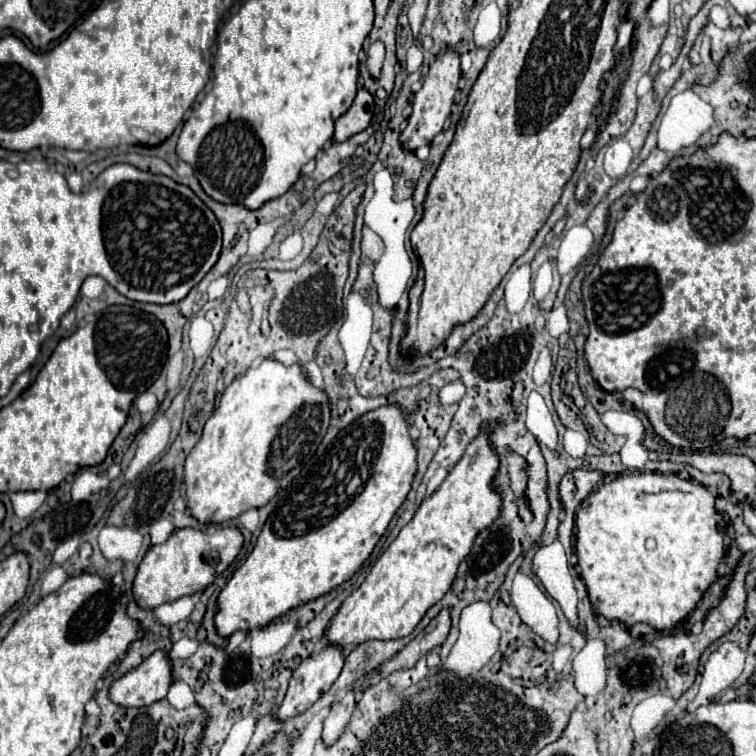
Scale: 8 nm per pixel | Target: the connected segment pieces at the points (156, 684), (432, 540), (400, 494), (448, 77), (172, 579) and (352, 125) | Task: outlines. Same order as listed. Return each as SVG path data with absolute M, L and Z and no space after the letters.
M155 651L137 669L113 681L109 697L121 707L145 707L165 699L173 685L173 665L167 651Z
M483 423L481 433L469 443L439 489L421 501L415 517L383 551L363 585L343 601L325 631L329 643L345 647L369 639L407 637L427 609L449 591L457 567L469 555L475 537L487 529L503 509L503 497L495 489L499 455L491 443L491 433L493 425Z
M391 403L391 405L385 405L385 407L379 407L379 409L373 409L361 417L357 417L351 425L347 425L343 431L337 433L337 437L325 447L325 451L321 455L317 455L313 459L311 465L303 467L301 475L297 479L293 479L293 483L289 483L289 487L281 489L279 491L279 499L277 499L277 505L273 509L273 513L267 517L265 525L263 525L263 531L257 539L257 545L255 549L251 551L251 555L247 557L247 561L233 573L231 581L227 581L227 585L221 589L221 595L217 599L217 615L215 615L215 625L217 625L217 631L219 635L223 637L229 637L233 635L235 631L239 629L245 629L245 631L251 631L253 627L263 627L263 625L269 625L273 619L277 619L279 615L287 613L289 609L309 601L309 599L315 599L319 595L325 595L329 593L333 587L341 585L343 581L347 581L371 555L373 547L377 545L377 541L381 539L381 535L385 533L387 525L391 523L391 519L395 517L397 509L403 505L403 501L407 499L407 493L411 489L411 483L413 483L413 477L417 473L417 449L415 449L415 441L411 439L409 435L409 423L407 423L407 417L403 413L403 409L397 405L397 403Z
M445 51L443 55L439 55L431 63L429 73L425 75L423 87L415 93L413 113L409 117L409 123L403 129L403 133L399 135L399 141L401 141L401 147L403 149L415 151L421 145L429 145L433 141L433 137L437 133L441 133L445 119L451 115L451 107L453 107L453 101L455 101L455 93L459 89L457 87L459 85L459 79L461 79L461 67L459 67L459 63L461 63L459 61L459 53L455 53L455 51Z
M217 527L217 531L207 533L199 529L175 529L173 535L161 543L153 545L143 557L137 577L133 581L133 593L141 607L155 609L167 601L203 591L209 587L219 573L223 573L239 555L243 547L243 533L237 527Z
M359 89L357 97L351 105L351 109L341 115L341 119L335 121L335 141L345 141L349 137L353 137L355 133L361 133L363 129L369 127L371 117L373 117L373 95L367 89Z

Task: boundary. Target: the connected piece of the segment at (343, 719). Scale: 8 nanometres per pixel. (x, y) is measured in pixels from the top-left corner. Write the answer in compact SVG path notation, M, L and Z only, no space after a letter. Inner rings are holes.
M349 689L347 695L331 705L331 711L323 723L323 741L325 743L335 743L337 737L341 735L341 731L347 727L349 719L351 719L351 713L353 713L353 707L355 707L355 693Z

